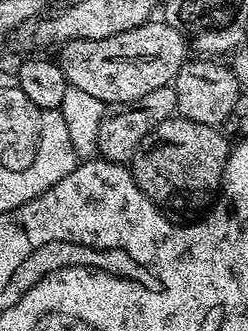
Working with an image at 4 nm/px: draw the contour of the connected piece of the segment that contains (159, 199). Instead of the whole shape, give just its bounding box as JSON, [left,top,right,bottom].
[130,115,230,214]

